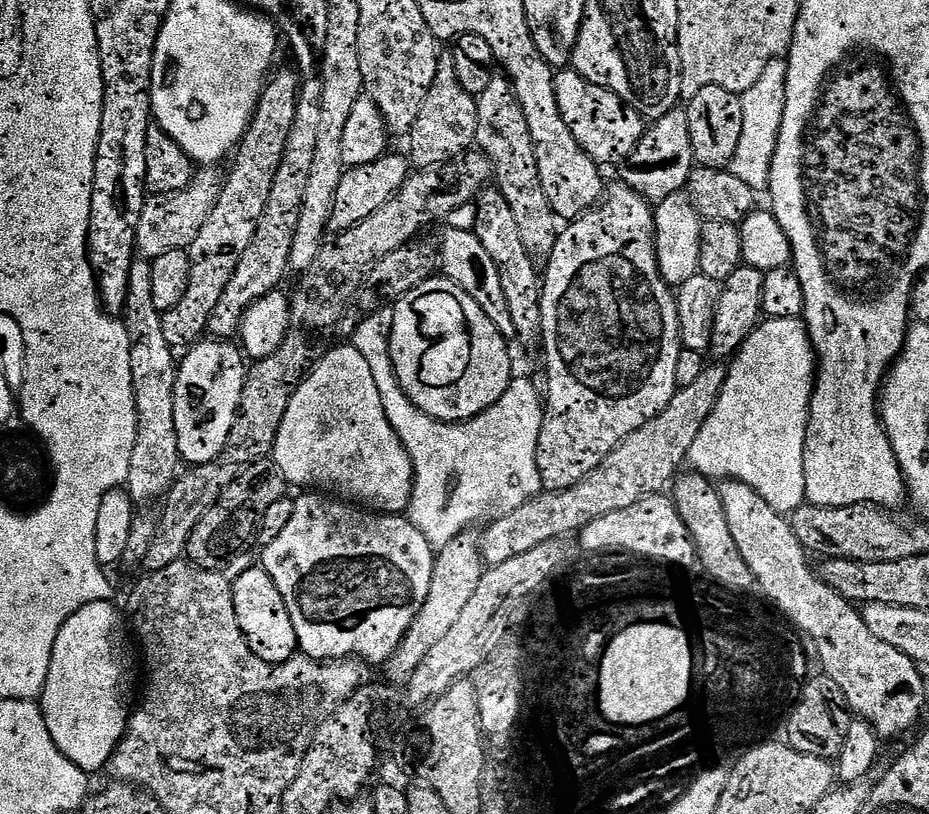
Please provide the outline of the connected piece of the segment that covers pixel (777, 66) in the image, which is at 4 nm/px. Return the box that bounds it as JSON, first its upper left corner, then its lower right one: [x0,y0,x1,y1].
[730,59,787,189]

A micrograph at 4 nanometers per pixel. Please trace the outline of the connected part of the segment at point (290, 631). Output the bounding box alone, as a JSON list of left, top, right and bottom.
[232,566,298,666]

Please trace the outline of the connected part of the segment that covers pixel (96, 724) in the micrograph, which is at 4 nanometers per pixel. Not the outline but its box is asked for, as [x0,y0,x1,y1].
[38,600,138,774]

